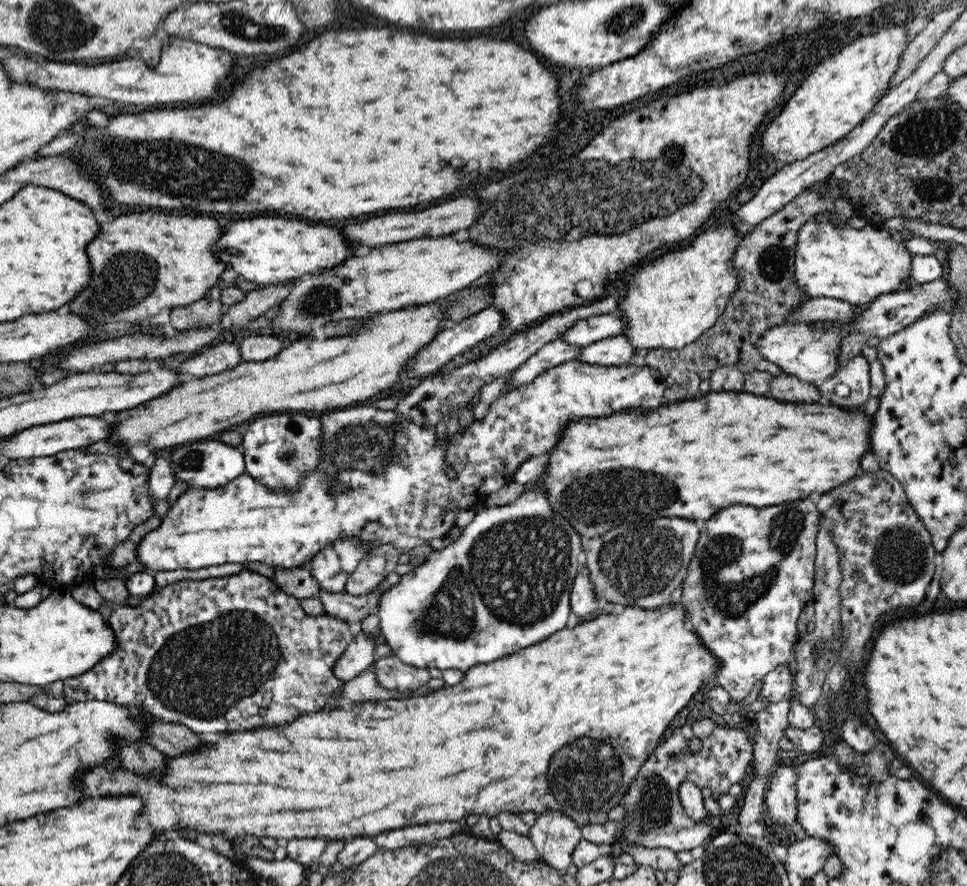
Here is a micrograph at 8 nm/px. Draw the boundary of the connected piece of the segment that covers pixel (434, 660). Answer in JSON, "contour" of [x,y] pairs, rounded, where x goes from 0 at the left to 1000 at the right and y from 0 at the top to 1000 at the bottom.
{"contour":[[[559,552],[544,553],[532,567],[518,571],[492,569],[492,580],[476,605],[459,620],[442,625],[442,632],[414,649],[410,661],[391,679],[393,714],[414,746],[432,754],[482,756],[532,738],[565,722],[585,709],[589,668],[601,638],[605,608],[587,586],[577,581]]]}

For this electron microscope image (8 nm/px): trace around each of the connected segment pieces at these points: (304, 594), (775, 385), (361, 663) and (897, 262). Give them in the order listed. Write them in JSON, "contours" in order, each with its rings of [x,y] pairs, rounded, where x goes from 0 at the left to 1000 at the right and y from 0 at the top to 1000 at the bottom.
{"contours":[[[[316,640],[300,641],[300,643],[282,641],[282,644],[283,652],[281,656],[292,665],[292,668],[305,673],[309,677],[329,674],[332,664],[331,658]]],[[[807,421],[799,426],[795,436],[795,447],[805,453],[823,455],[848,455],[852,453],[844,433],[829,431],[824,424]]],[[[368,708],[366,720],[360,731],[354,736],[350,747],[345,749],[345,762],[353,770],[360,771],[362,767],[366,767],[366,764],[372,763],[374,758],[385,755],[385,749],[390,745],[387,742],[387,734],[389,734],[391,725],[388,718],[387,714],[374,714]]],[[[871,220],[865,221],[863,238],[867,251],[862,253],[835,252],[827,260],[823,272],[822,310],[823,319],[829,328],[834,328],[838,336],[856,335],[873,339],[879,343],[891,345],[904,341],[904,336],[912,332],[935,328],[937,314],[943,310],[944,288],[935,273],[928,273],[910,253],[902,251],[891,258],[880,257],[877,247],[884,242],[883,234]]]]}

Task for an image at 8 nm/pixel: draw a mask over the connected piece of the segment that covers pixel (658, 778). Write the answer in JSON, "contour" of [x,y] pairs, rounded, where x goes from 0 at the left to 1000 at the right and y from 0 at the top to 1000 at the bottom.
{"contour":[[[714,816],[705,818],[667,858],[642,903],[647,920],[641,926],[643,935],[638,948],[666,957],[692,957],[701,963],[727,955],[736,946],[739,939],[736,929],[718,928],[708,916],[701,893],[703,886],[715,883],[725,891],[734,889],[738,896],[753,895],[757,885],[767,883],[778,870],[781,831],[776,822],[741,818],[737,828],[726,836],[726,845],[721,851],[711,845],[716,832]]]}

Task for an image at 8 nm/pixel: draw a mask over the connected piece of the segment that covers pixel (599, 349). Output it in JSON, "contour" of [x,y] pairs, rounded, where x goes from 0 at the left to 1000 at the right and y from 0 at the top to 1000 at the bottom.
{"contour":[[[645,378],[629,381],[608,391],[600,392],[602,397],[596,407],[618,413],[645,413],[646,411],[660,410],[657,401],[657,393]]]}

